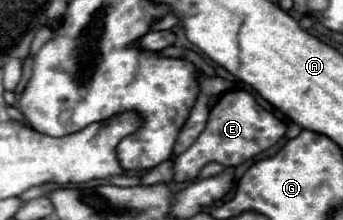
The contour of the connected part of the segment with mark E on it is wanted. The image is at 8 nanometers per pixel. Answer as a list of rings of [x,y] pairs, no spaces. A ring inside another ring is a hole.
[[[228,90],[220,96],[218,104],[212,108],[208,124],[204,132],[196,138],[196,142],[180,156],[174,158],[174,180],[176,182],[192,182],[198,172],[210,164],[218,162],[222,166],[240,166],[246,160],[262,154],[270,146],[274,146],[286,132],[286,124],[280,122],[272,112],[264,110],[252,94],[244,90]]]

